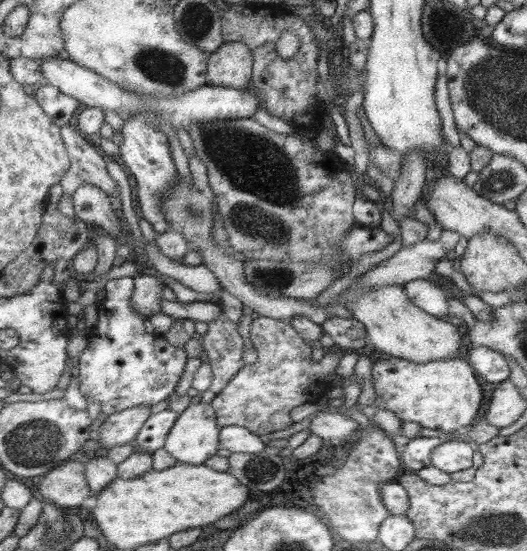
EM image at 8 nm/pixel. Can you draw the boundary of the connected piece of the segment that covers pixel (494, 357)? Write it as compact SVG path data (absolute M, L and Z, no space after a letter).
M473 346L467 353L467 360L469 365L473 366L473 370L487 382L497 384L509 376L505 357L495 350L484 346Z

